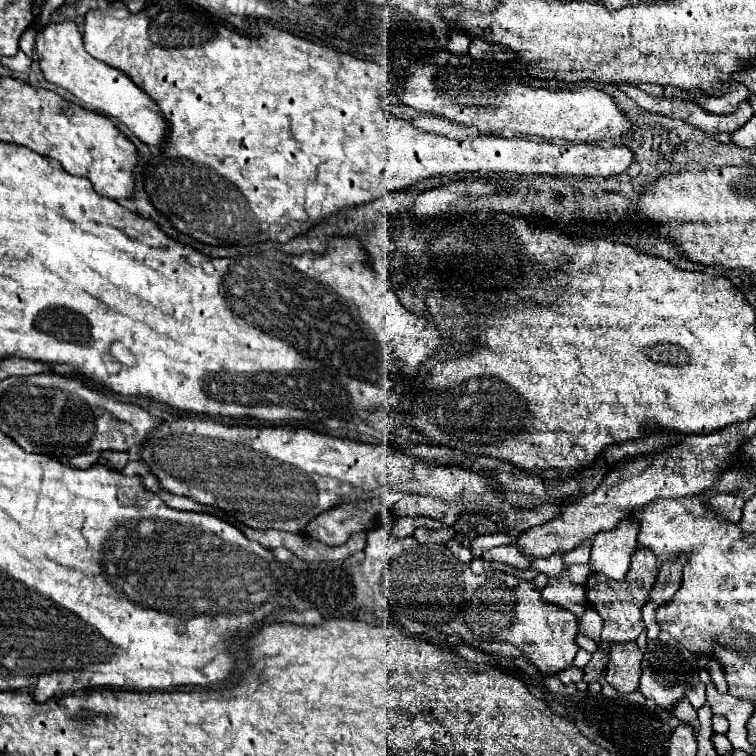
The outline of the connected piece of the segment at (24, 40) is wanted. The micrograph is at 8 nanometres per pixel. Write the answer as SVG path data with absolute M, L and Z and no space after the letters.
M34 26L28 28L24 32L24 36L20 38L20 50L26 52L28 56L32 56L32 52L34 52L34 38L36 38L36 28Z

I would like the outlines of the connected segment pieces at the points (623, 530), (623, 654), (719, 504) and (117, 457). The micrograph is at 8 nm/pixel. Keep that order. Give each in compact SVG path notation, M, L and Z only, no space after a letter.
M632 516L620 520L620 524L614 530L598 532L592 538L588 562L590 572L600 572L612 580L620 580L630 568L630 558L636 550L636 536L638 522Z
M612 642L606 682L618 692L634 692L640 682L642 650L636 642Z
M716 494L710 500L710 508L718 516L722 516L724 520L730 520L730 522L738 522L742 518L742 506L744 506L744 500L736 498L732 494Z
M108 451L101 454L100 457L105 458L108 462L114 465L115 469L121 470L128 463L128 453L127 452L113 452Z

